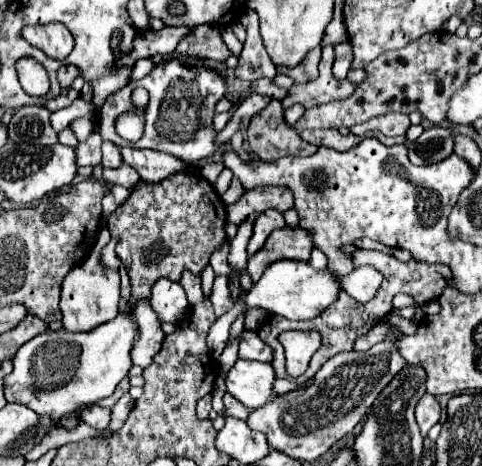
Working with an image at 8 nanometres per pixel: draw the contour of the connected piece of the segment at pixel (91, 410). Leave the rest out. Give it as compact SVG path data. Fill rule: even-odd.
M91 405L83 411L83 421L95 429L107 429L109 425L109 409L99 407L99 405Z

